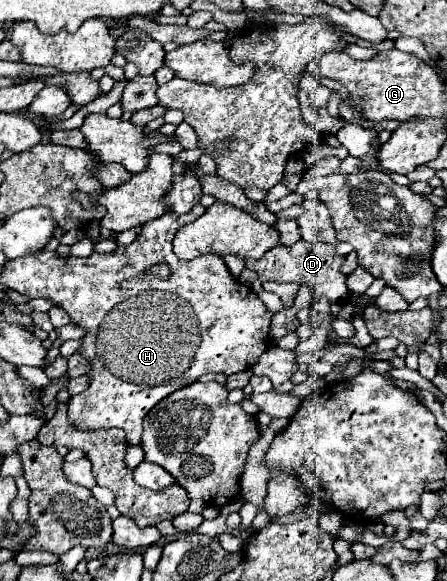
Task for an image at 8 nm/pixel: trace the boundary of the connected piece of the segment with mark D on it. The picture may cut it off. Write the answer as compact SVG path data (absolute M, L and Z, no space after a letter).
M297 240L297 242L295 242L295 244L291 244L291 246L283 246L283 244L279 244L279 246L271 248L271 250L269 250L269 252L265 252L265 254L263 254L263 258L259 258L259 260L245 260L245 266L247 266L247 268L251 268L251 270L255 270L255 272L259 274L259 280L261 280L261 282L265 282L265 280L273 280L273 282L295 282L295 284L299 284L299 287L301 285L307 285L312 287L313 294L312 294L311 309L312 311L317 312L317 314L320 314L320 312L323 312L323 310L317 311L315 309L315 303L313 303L314 300L325 298L330 302L341 302L341 304L345 304L345 302L349 300L349 296L351 296L351 294L349 294L349 288L347 288L347 276L345 276L345 274L341 272L341 266L343 266L343 262L345 262L345 258L343 258L343 256L339 256L339 254L335 252L335 248L333 248L331 244L323 244L323 242L315 242L315 244L311 244L311 242L307 242L307 240Z

